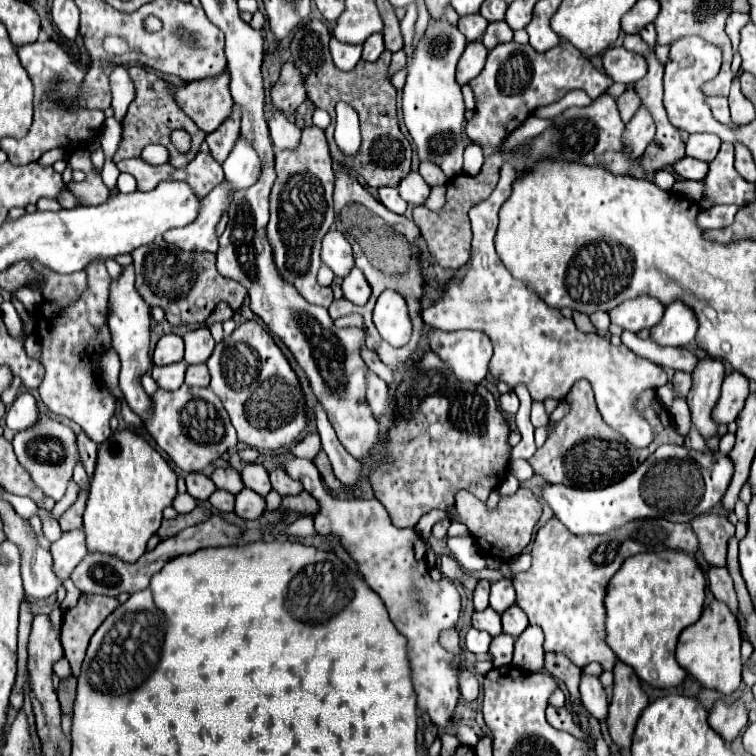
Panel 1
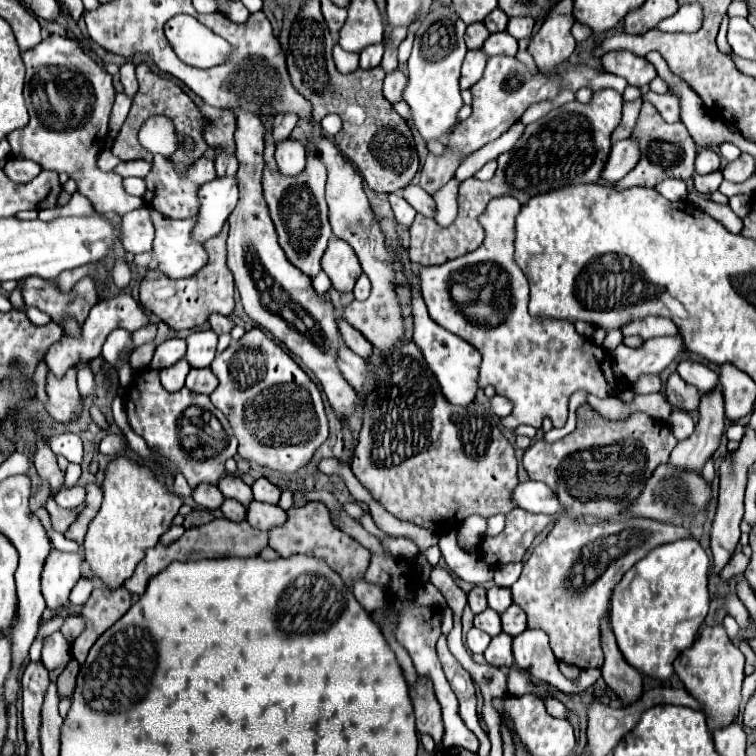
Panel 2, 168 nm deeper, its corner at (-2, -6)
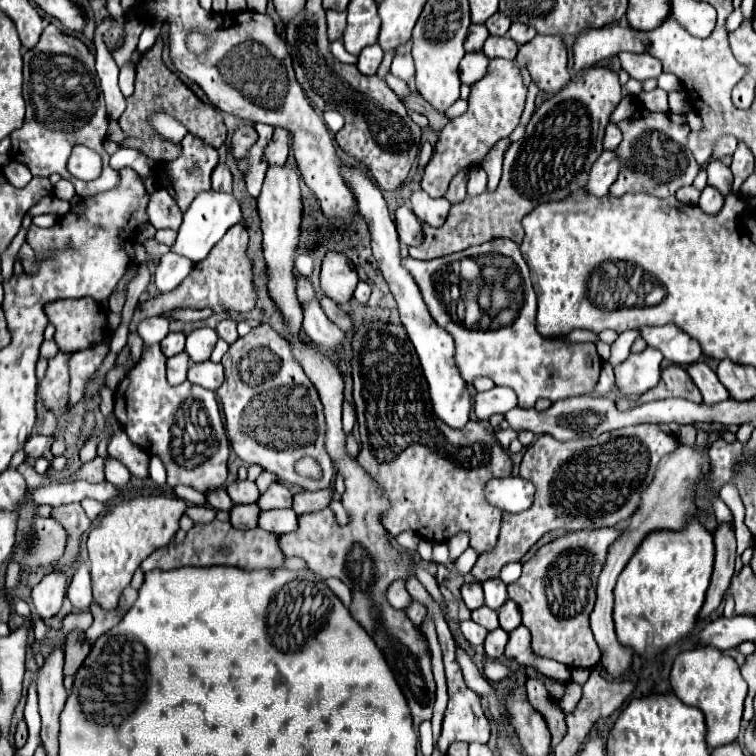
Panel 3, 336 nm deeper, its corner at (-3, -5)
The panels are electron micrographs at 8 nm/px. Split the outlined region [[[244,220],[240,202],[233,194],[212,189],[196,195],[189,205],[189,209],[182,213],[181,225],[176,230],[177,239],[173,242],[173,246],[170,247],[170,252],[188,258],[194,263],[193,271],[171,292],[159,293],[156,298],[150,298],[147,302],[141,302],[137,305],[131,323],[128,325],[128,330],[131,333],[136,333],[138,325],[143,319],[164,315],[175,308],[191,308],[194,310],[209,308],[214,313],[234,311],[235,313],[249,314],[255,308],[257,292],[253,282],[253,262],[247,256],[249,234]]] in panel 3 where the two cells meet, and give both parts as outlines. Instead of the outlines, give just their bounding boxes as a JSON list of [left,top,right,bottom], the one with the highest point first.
[[170,189,244,264],[128,223,257,333]]

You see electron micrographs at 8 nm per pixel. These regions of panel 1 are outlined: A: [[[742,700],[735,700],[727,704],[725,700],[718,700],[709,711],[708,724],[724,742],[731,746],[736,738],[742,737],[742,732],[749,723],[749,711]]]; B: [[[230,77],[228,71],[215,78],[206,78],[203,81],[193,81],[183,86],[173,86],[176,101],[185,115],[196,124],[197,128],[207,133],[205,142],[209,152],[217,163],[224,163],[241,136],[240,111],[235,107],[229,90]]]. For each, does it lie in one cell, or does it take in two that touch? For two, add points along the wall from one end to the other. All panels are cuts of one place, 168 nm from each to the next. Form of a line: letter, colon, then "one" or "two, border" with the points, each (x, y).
A: one
B: two, border (234, 105), (223, 123), (207, 133)

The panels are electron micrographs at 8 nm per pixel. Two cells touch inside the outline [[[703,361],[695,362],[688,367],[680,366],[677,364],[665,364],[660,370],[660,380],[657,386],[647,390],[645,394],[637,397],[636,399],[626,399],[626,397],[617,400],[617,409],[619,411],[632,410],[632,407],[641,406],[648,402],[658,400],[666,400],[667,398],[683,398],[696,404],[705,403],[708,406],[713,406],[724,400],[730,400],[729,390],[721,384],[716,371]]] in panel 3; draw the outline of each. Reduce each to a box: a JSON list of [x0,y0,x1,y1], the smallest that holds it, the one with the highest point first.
[[686,361,730,406],[617,364,702,411]]

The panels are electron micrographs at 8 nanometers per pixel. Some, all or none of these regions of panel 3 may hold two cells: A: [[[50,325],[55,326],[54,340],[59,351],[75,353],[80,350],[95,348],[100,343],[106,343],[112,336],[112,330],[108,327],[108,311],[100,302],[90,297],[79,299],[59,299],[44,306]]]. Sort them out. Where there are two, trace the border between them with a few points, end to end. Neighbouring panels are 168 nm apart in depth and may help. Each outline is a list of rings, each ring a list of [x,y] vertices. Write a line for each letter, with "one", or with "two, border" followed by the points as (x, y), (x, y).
A: one

